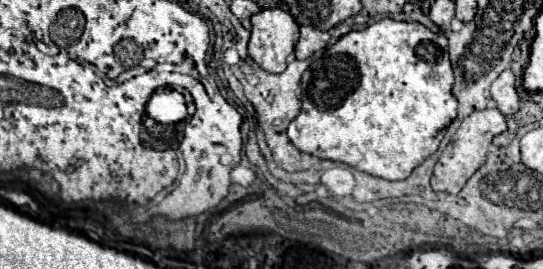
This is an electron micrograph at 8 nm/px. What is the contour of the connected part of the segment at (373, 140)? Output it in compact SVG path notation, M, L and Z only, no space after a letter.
M382 19L362 31L350 31L340 37L322 59L308 67L302 77L302 111L290 123L288 137L302 153L346 163L372 177L402 181L438 149L442 131L454 121L458 103L452 95L452 83L454 73L444 35L432 33L420 23Z

